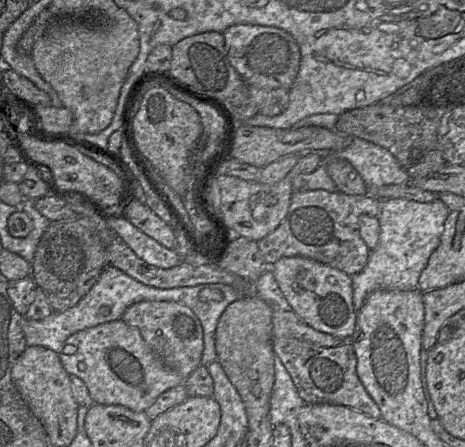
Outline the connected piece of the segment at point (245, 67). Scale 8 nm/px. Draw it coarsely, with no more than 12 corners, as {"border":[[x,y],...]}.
{"border":[[237,24],[227,58],[249,85],[290,89],[301,52],[287,31]]}

